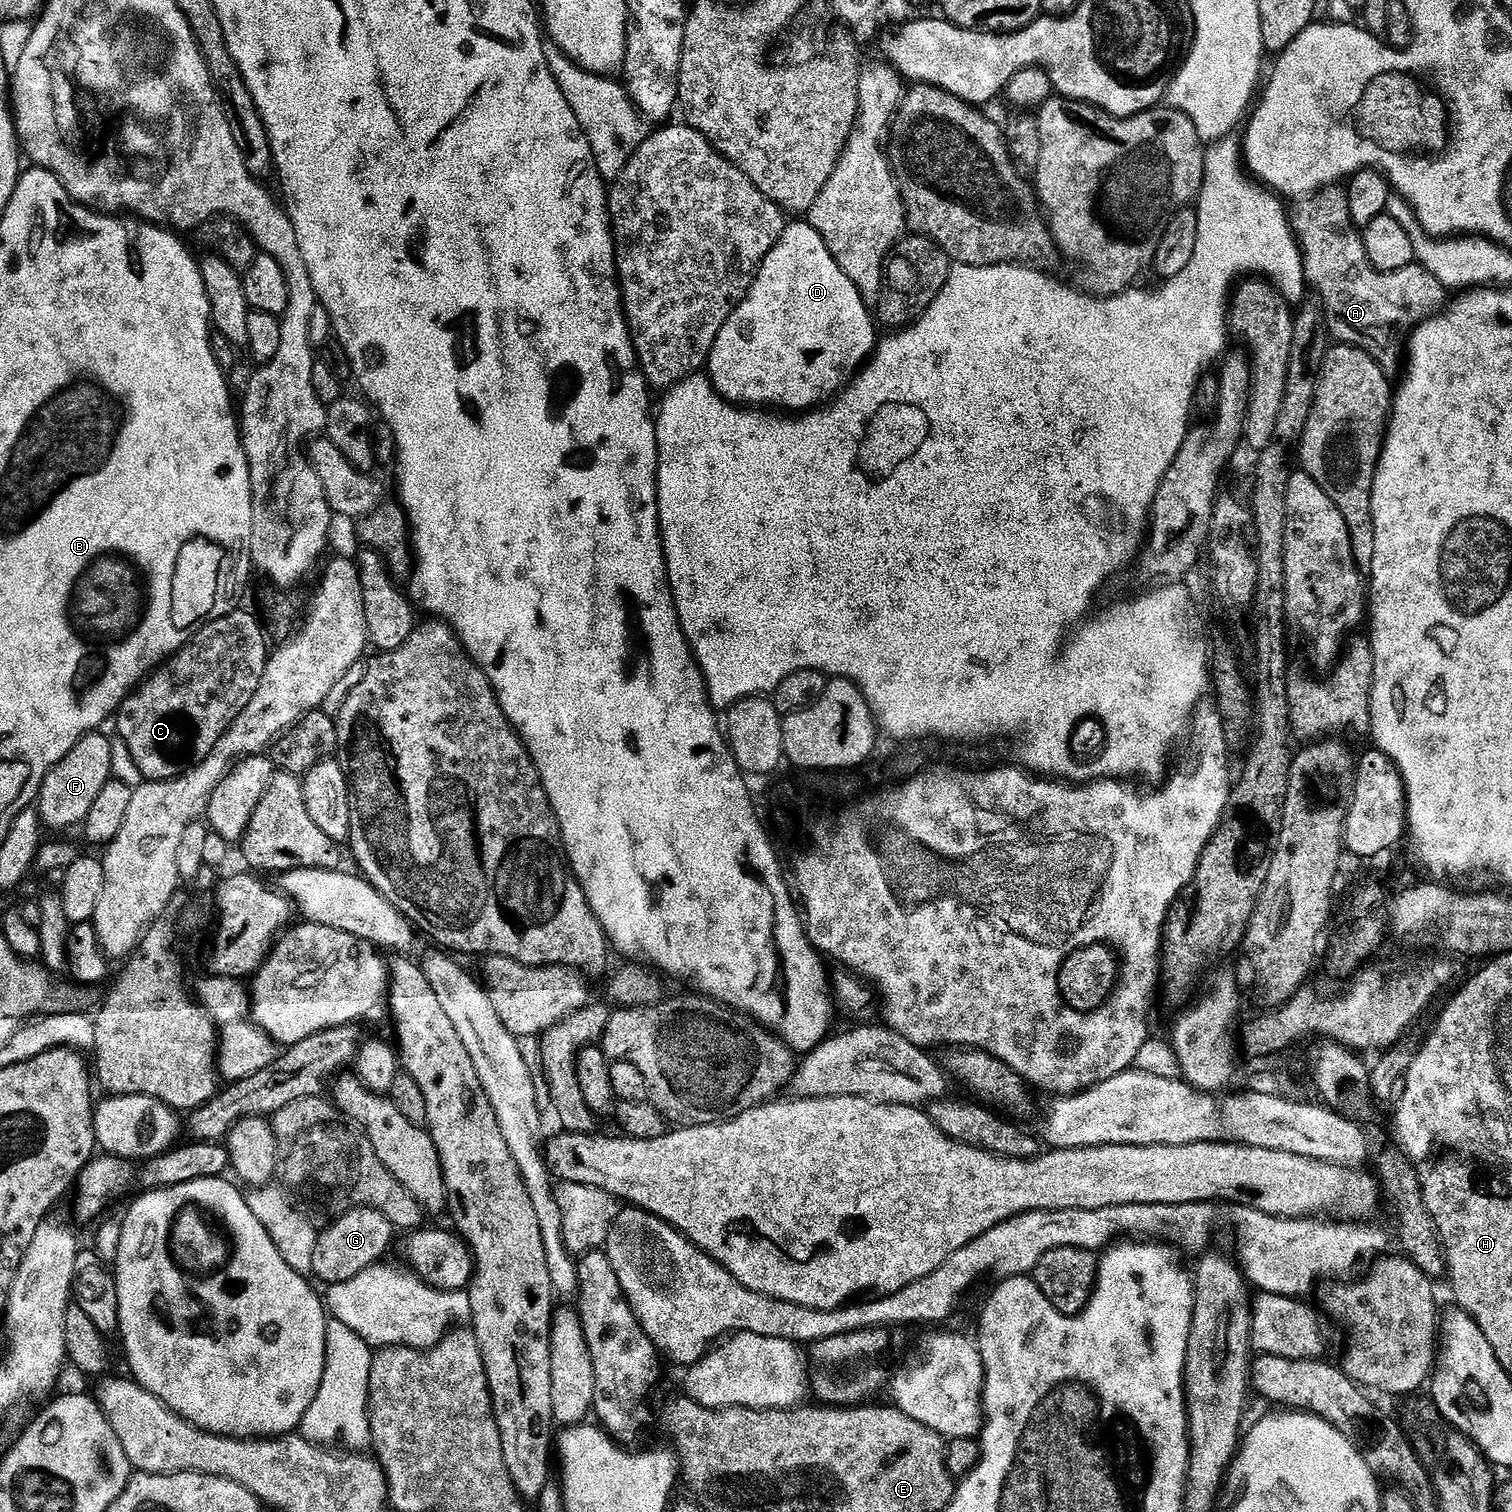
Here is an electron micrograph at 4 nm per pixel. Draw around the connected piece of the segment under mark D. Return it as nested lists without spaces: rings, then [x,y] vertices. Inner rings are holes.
[[[801,222],[801,224],[789,223],[784,229],[782,238],[778,238],[778,242],[772,247],[770,254],[766,254],[760,272],[756,276],[756,281],[753,282],[752,289],[748,291],[748,297],[733,310],[726,326],[722,326],[722,330],[718,330],[718,338],[708,355],[707,375],[710,377],[712,385],[716,387],[716,393],[723,396],[729,404],[763,406],[768,410],[783,410],[788,414],[804,414],[809,410],[819,409],[839,396],[848,387],[853,377],[868,363],[872,353],[876,351],[878,343],[878,335],[876,336],[877,321],[874,316],[874,321],[872,321],[868,308],[869,305],[860,297],[860,292],[854,286],[854,282],[850,282],[850,278],[846,278],[846,274],[840,269],[836,259],[832,257],[826,242],[818,234],[818,230],[814,230],[812,225],[807,222]]]

